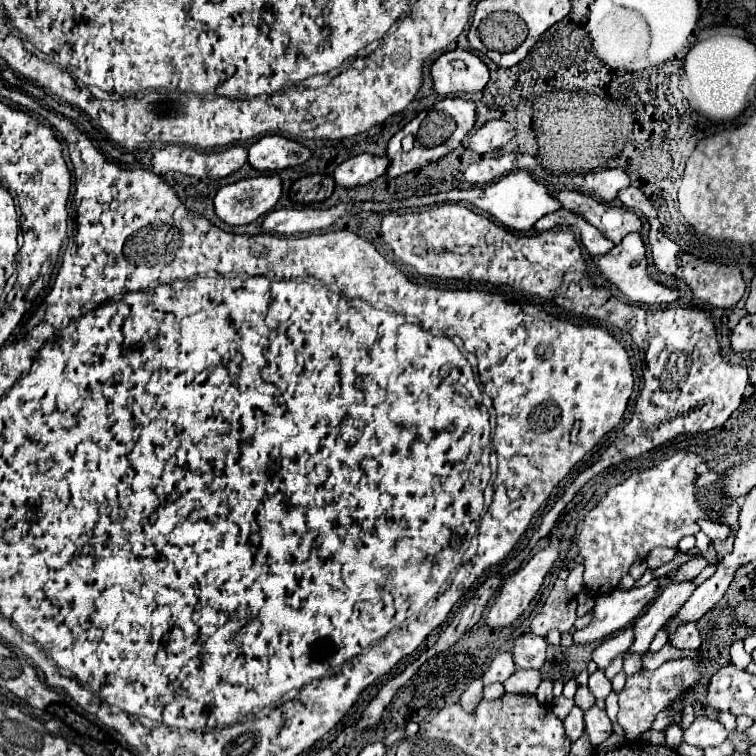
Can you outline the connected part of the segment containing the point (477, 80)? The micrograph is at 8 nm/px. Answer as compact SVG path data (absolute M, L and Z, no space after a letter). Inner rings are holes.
M455 49L443 53L431 67L433 89L439 95L457 95L481 91L489 81L487 65L471 51ZM461 61L463 69L457 69L453 63Z

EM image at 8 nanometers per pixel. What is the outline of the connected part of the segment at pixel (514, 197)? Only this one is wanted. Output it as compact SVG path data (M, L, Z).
M511 171L499 181L487 185L487 187L473 187L467 191L461 191L461 199L473 203L487 215L495 217L499 223L503 223L509 229L515 231L529 231L543 215L557 211L561 205L559 201L549 193L549 189L541 183L537 183L527 171Z

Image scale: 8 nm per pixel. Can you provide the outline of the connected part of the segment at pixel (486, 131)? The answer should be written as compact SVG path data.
M487 121L473 137L471 137L471 149L479 155L491 153L499 147L503 147L507 141L515 137L515 129L507 121Z

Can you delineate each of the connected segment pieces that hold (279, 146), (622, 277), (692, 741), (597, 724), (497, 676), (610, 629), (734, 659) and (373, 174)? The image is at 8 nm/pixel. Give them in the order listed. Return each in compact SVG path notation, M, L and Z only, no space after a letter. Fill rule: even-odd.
M265 135L249 147L249 165L257 171L281 171L305 163L311 151L283 135Z
M629 233L623 237L623 241L619 245L615 245L609 253L605 255L599 255L593 259L597 269L613 283L621 289L621 293L631 301L631 303L637 303L637 305L647 305L647 307L653 307L653 305L669 305L673 301L679 299L679 291L677 289L671 289L663 283L657 283L653 281L653 277L649 275L647 271L647 257L645 257L645 243L641 239L639 233Z
M695 717L695 721L685 729L685 743L699 747L715 747L727 739L727 729L709 717Z
M593 705L585 713L585 735L589 737L591 745L597 747L601 745L609 735L611 735L611 721L603 709Z
M499 653L493 661L491 661L491 665L489 665L489 669L483 673L483 683L485 685L491 685L491 683L503 683L505 679L509 679L511 675L513 675L513 671L515 671L515 663L513 663L513 657L511 657L511 653Z
M653 579L645 587L633 587L629 591L615 589L611 593L599 595L595 599L591 623L573 633L573 643L593 643L617 633L619 629L625 629L643 613L657 593L659 585Z
M735 641L731 645L731 665L737 669L745 669L749 663L751 663L751 655L745 653L743 641Z
M361 153L357 157L351 157L347 161L343 161L333 177L335 177L335 183L341 185L341 187L355 187L355 185L365 185L369 181L375 181L379 179L381 175L387 173L387 157L375 157L375 155L367 155L367 153Z

